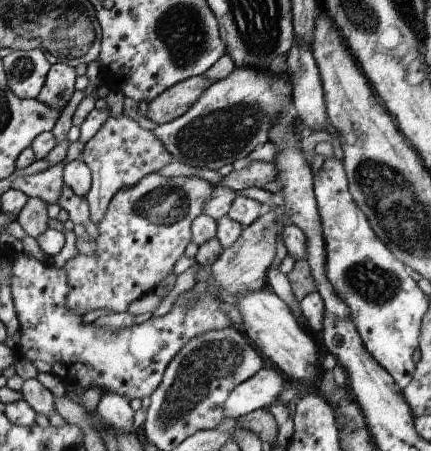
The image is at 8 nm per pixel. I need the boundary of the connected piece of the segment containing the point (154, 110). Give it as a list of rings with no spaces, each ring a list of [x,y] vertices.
[[[205,73],[183,80],[148,103],[147,117],[157,126],[173,121],[187,113],[213,84]]]

